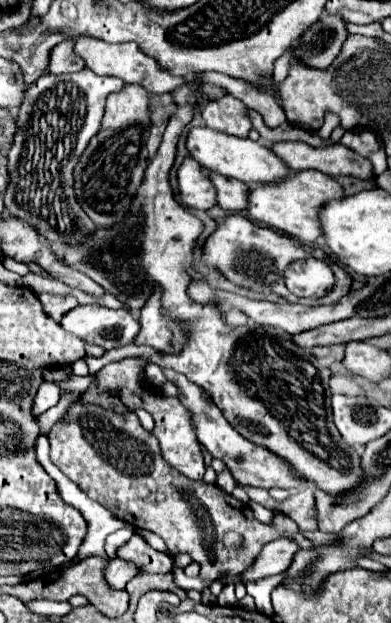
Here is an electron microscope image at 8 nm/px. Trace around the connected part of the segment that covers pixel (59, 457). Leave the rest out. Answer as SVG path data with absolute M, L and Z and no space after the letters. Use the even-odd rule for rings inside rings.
M76 400L68 408L64 420L52 426L48 440L52 462L80 490L84 490L86 496L130 526L158 534L166 542L170 554L188 554L200 564L200 576L206 580L206 590L202 592L204 604L216 602L208 592L210 582L224 576L224 572L232 570L234 562L238 562L230 560L222 550L222 536L226 532L234 530L242 534L252 560L262 550L262 544L298 532L288 516L274 514L270 524L262 524L254 518L248 504L232 498L218 486L190 480L170 468L170 464L162 460L158 440L140 426L134 412L116 416L116 412L106 412L98 406L80 404Z

